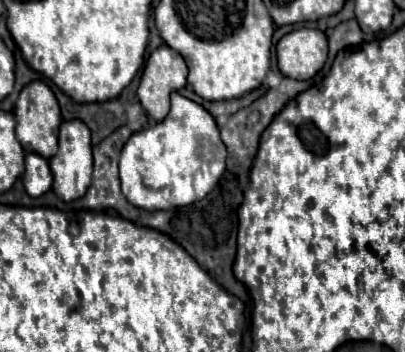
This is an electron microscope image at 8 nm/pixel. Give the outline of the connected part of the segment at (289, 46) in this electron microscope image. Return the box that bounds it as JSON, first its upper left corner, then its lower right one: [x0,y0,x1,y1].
[276,28,328,80]

